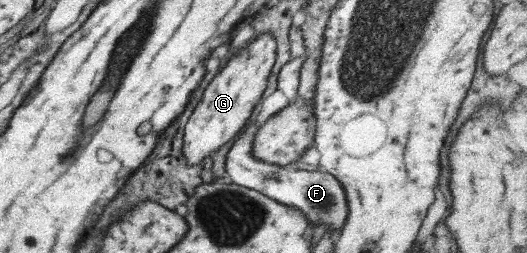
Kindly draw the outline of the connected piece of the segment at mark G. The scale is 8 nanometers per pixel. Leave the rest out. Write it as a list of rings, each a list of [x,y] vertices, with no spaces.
[[[262,33],[244,48],[227,53],[224,66],[202,90],[202,99],[186,122],[182,151],[187,165],[198,165],[210,153],[215,153],[234,136],[240,135],[240,129],[244,130],[254,107],[262,99],[276,56],[277,41],[271,33]]]

